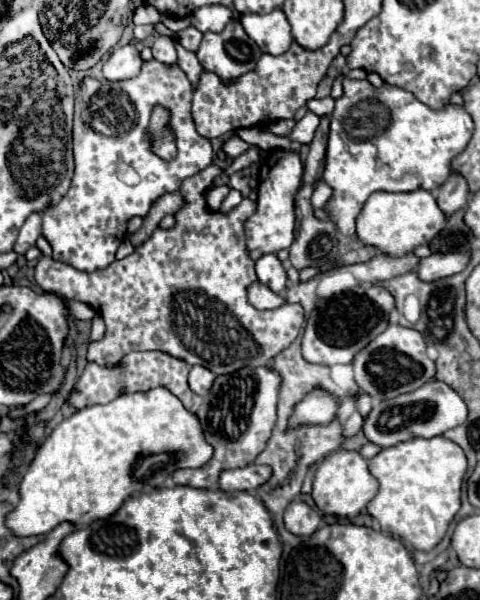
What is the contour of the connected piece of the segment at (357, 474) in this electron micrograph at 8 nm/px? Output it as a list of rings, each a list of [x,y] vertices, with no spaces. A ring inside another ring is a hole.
[[[337,449],[331,455],[327,455],[315,473],[313,479],[313,499],[315,505],[335,517],[355,517],[361,511],[365,511],[367,503],[375,497],[375,491],[379,489],[379,483],[375,483],[375,477],[369,473],[367,459],[361,457],[359,451],[349,451],[349,449]]]

